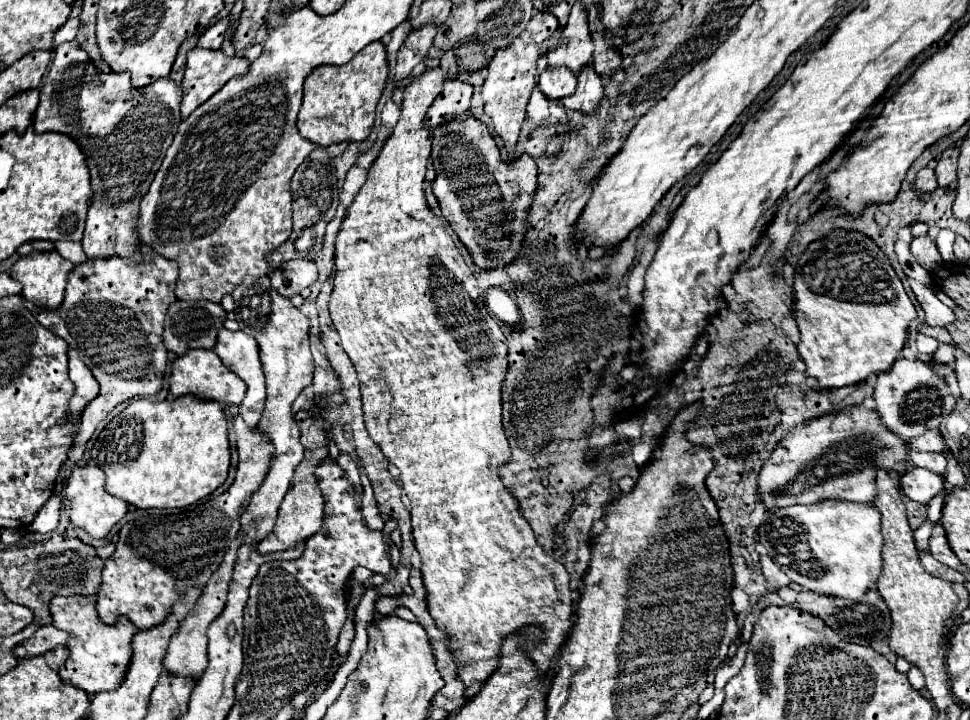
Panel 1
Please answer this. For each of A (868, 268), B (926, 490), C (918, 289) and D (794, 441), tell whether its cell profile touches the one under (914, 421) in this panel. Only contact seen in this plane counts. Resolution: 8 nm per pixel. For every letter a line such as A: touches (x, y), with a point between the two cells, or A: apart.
A: touches (887, 368)
B: apart
C: apart
D: touches (887, 427)

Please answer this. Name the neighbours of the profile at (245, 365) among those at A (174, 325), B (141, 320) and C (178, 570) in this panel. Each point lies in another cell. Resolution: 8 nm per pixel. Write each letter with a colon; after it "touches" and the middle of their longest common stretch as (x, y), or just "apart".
A: touches (216, 337)
B: apart
C: touches (244, 422)

